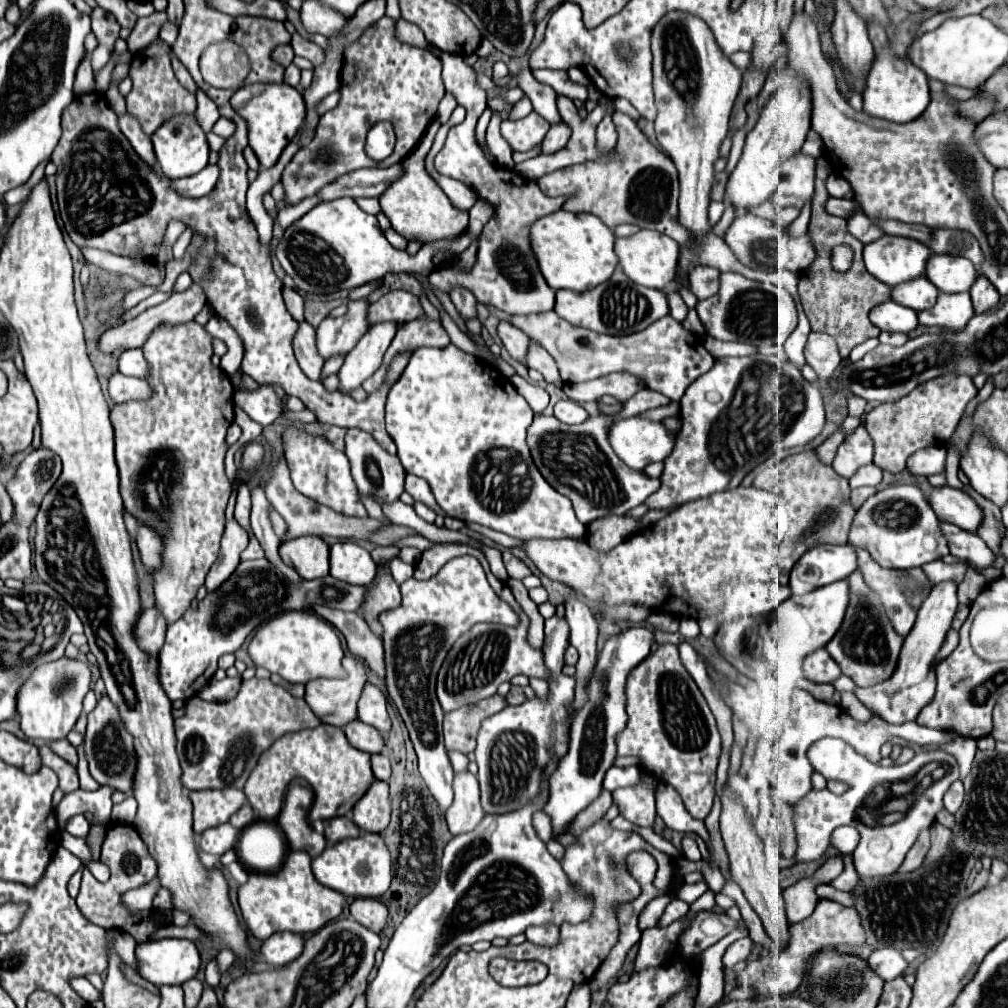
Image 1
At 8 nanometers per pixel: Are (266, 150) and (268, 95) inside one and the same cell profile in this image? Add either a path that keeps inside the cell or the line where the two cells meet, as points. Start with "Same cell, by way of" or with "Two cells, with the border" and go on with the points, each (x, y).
Same cell, by way of (276, 110)

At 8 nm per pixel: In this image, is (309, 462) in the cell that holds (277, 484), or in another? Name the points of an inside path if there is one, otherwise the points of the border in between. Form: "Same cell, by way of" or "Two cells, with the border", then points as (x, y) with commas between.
Two cells, with the border (284, 456), (289, 465), (293, 486), (303, 496), (311, 498), (317, 504), (322, 504), (335, 511)

